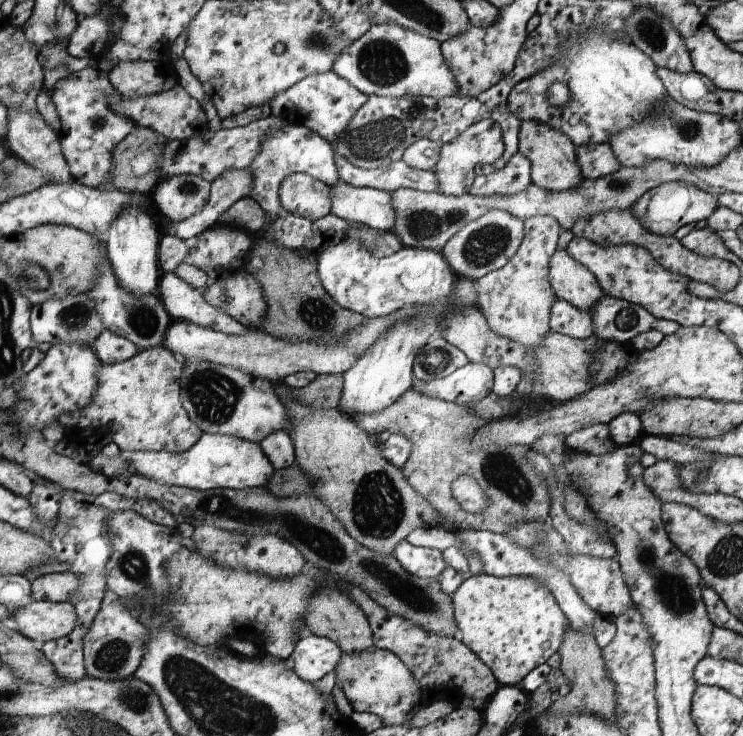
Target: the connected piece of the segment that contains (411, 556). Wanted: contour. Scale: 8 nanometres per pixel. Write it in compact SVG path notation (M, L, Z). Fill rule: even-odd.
M406 539L395 546L392 556L398 559L410 574L421 579L437 579L447 566L441 550L416 546Z

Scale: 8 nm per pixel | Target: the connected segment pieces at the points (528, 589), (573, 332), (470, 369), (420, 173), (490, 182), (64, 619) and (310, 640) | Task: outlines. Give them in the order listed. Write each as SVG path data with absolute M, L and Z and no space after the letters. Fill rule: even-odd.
M470 575L452 594L459 639L495 673L500 686L521 686L524 678L562 648L570 622L555 595L529 576Z
M557 299L552 305L549 325L552 332L577 339L587 339L594 336L591 312L576 308L564 299Z
M469 362L447 377L434 381L414 378L413 388L420 394L444 399L457 405L470 405L493 390L493 369L489 366Z
M336 154L339 175L344 183L393 193L398 189L414 189L431 193L437 190L434 171L408 166L404 161L392 162L383 169L363 169L354 166L344 155Z
M516 152L503 169L489 175L478 174L470 192L478 196L514 196L525 191L530 183L532 183L530 159Z
M32 601L13 610L11 624L29 639L55 641L72 632L78 624L78 611L70 601Z
M308 633L290 656L294 672L306 682L315 683L335 670L343 649L334 640Z

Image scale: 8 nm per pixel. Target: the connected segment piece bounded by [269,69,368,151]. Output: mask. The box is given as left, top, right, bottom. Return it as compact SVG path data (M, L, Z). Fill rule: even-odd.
M332 69L329 71L307 76L298 81L291 89L279 97L273 98L270 103L271 114L284 118L284 122L304 125L316 131L322 138L327 139L336 150L336 142L346 134L347 126L360 108L367 102L368 96L358 90L347 79L337 75Z

